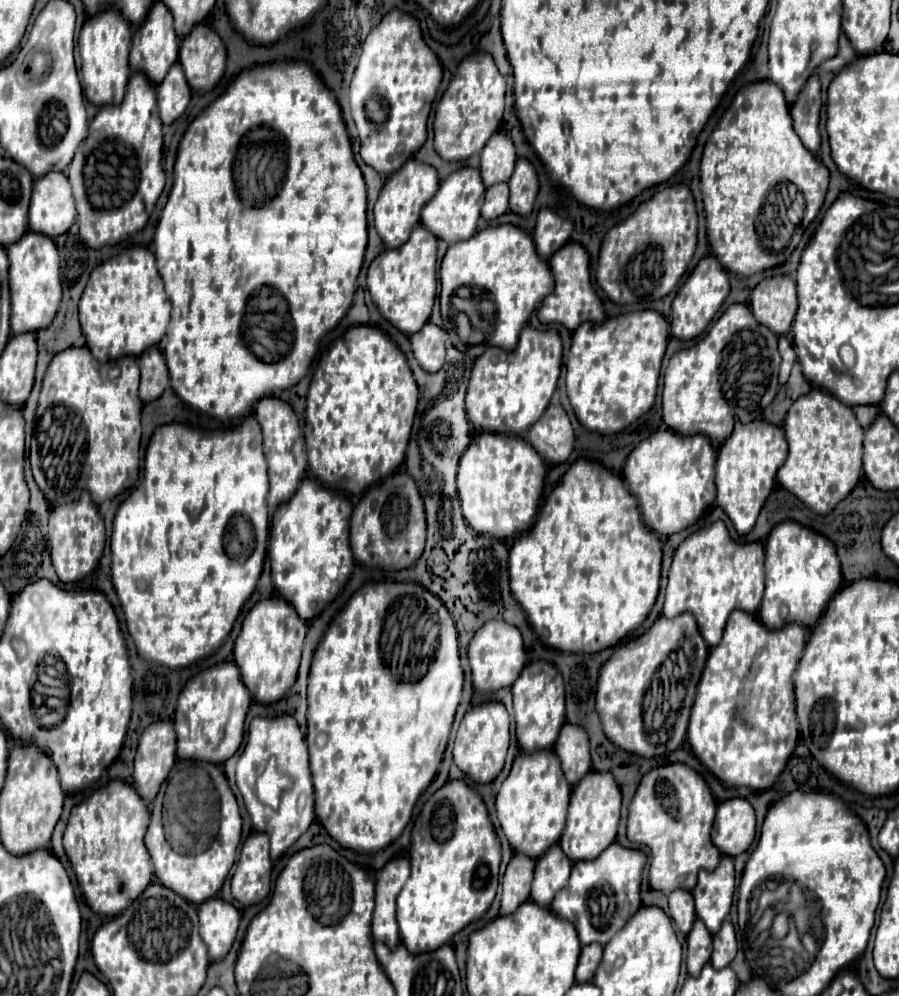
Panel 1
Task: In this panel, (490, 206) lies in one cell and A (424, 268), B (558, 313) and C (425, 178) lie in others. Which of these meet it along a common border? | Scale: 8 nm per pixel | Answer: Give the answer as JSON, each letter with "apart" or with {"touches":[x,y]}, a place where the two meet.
{"A":"apart","B":"apart","C":"apart"}

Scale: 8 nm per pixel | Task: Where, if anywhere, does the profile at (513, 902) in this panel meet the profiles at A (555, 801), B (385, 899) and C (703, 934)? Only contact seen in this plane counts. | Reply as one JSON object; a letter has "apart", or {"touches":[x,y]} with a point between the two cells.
{"A":{"touches":[526,855]},"B":"apart","C":"apart"}

